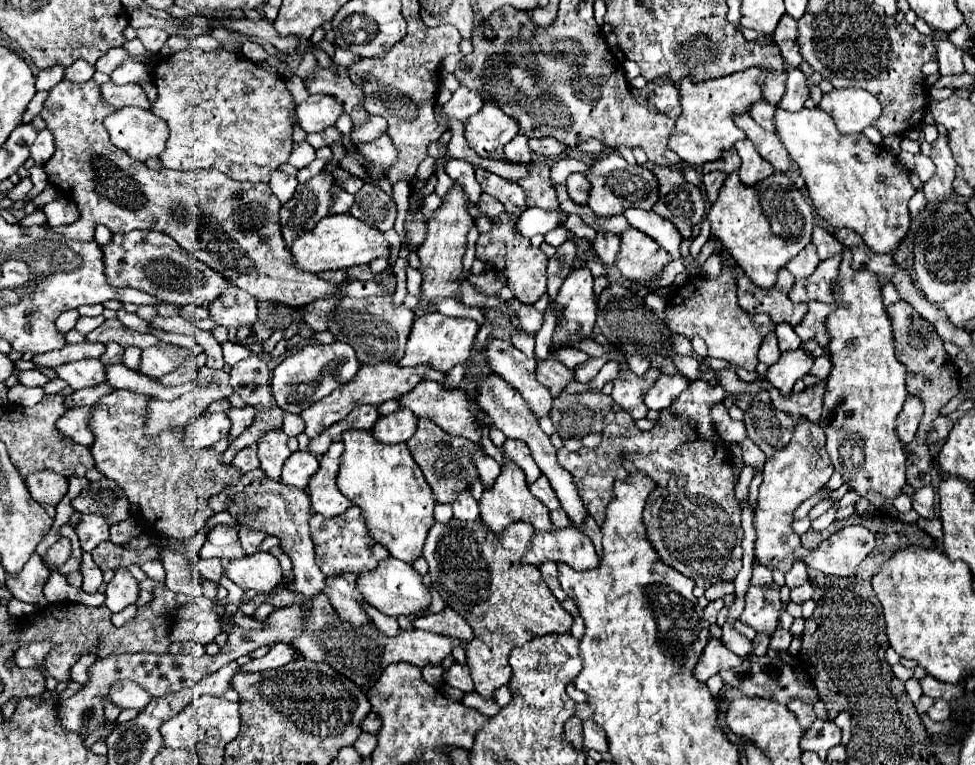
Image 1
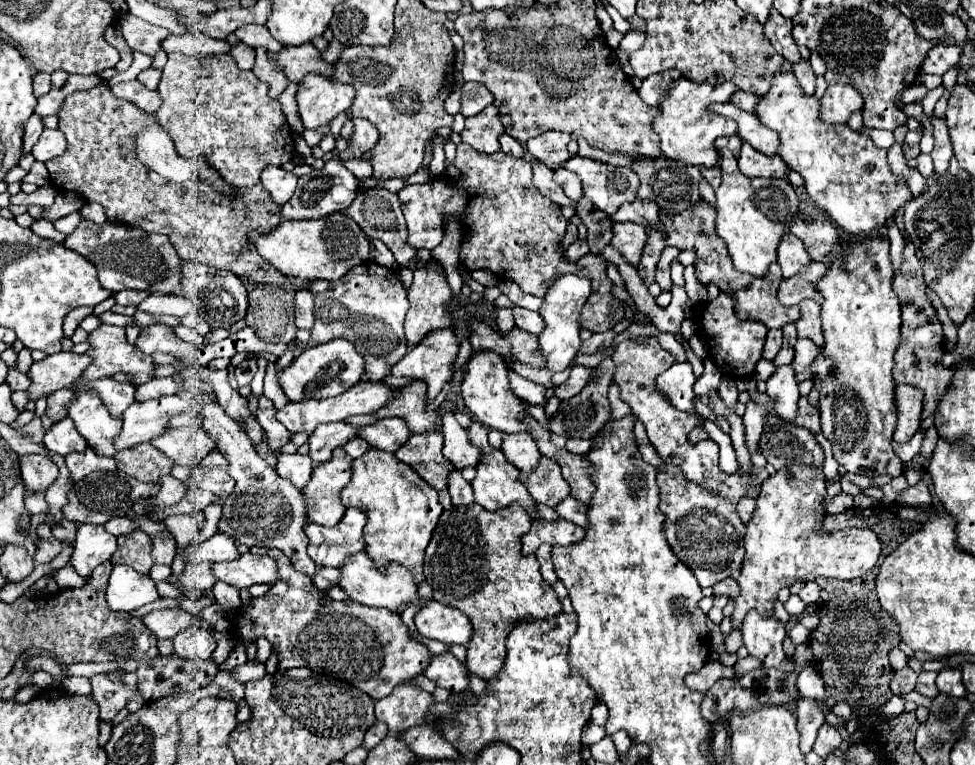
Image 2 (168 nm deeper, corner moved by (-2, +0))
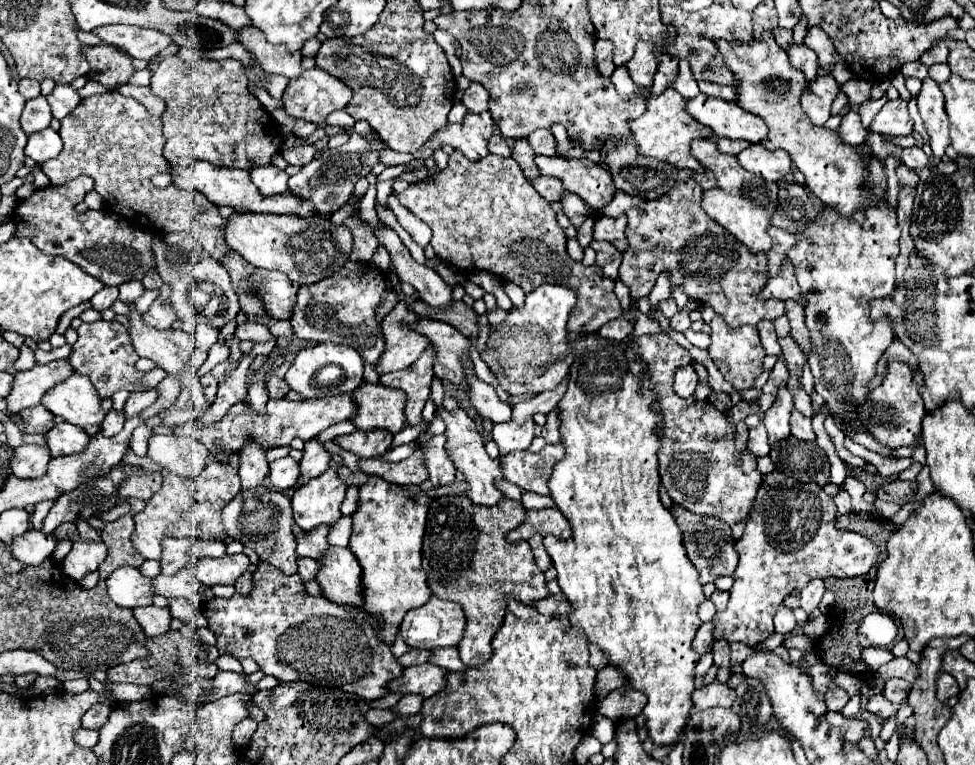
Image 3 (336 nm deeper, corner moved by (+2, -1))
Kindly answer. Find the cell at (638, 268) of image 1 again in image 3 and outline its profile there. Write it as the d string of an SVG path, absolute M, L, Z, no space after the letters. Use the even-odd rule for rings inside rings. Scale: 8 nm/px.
M599 216L593 226L593 238L595 240L607 240L617 250L625 250L625 228L627 228L627 216L619 218L605 218Z

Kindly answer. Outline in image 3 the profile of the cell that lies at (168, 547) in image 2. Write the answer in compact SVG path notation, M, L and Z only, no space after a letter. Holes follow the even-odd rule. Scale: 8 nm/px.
M209 460L205 470L195 478L173 476L169 472L163 474L163 486L155 492L143 512L135 514L135 530L131 534L131 542L137 552L147 560L159 560L161 542L167 536L189 536L189 538L211 538L225 540L227 532L221 524L221 512L225 504L229 504L241 492L239 474L233 464Z

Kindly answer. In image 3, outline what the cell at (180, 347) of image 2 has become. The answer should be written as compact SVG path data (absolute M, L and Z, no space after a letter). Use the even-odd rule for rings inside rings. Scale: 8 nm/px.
M155 298L153 304L149 306L149 310L143 314L143 320L153 328L167 330L177 320L177 316L175 316L175 310L169 302L163 302L161 298Z

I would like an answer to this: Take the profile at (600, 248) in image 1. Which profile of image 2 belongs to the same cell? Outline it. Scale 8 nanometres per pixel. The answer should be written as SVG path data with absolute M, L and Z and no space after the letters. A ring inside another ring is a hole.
M585 197L577 205L577 215L581 217L583 225L589 231L587 245L591 249L591 253L599 255L603 251L603 247L607 247L609 241L613 239L613 221L603 211L593 207L593 203L589 203L589 199L585 199Z

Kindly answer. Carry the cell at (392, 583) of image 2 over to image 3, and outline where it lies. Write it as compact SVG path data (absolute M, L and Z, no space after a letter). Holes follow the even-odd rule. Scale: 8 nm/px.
M331 546L323 558L317 560L321 564L317 576L315 576L315 582L321 586L323 590L323 596L335 604L349 604L349 606L363 606L363 588L361 588L361 566L355 558L355 554L349 550L349 548L335 548Z

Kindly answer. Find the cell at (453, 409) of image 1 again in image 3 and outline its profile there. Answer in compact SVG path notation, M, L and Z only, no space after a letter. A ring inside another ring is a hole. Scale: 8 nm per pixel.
M363 382L355 392L353 400L357 412L353 424L357 430L387 430L397 434L405 428L405 394L395 388L385 388L381 384Z

